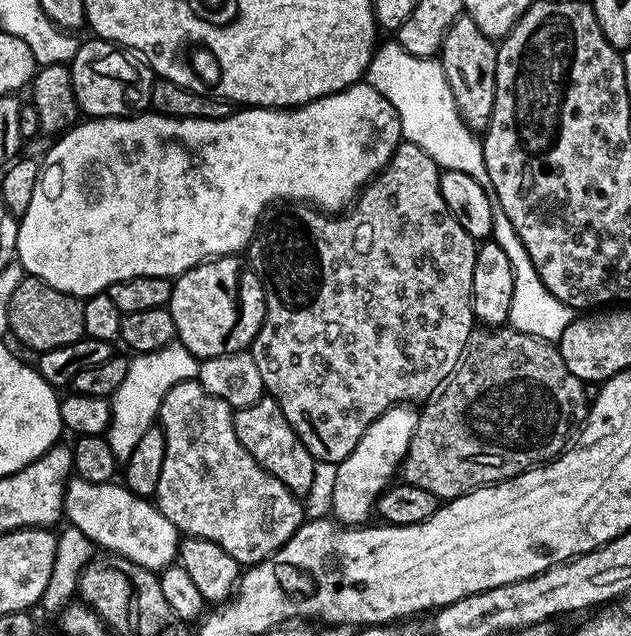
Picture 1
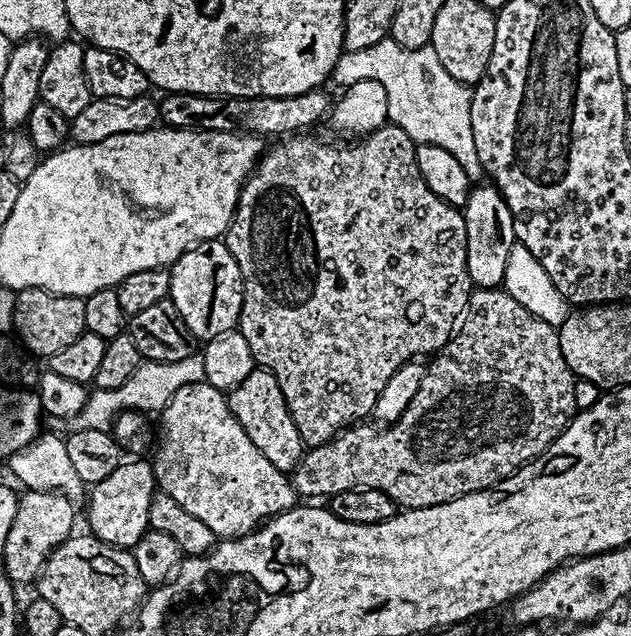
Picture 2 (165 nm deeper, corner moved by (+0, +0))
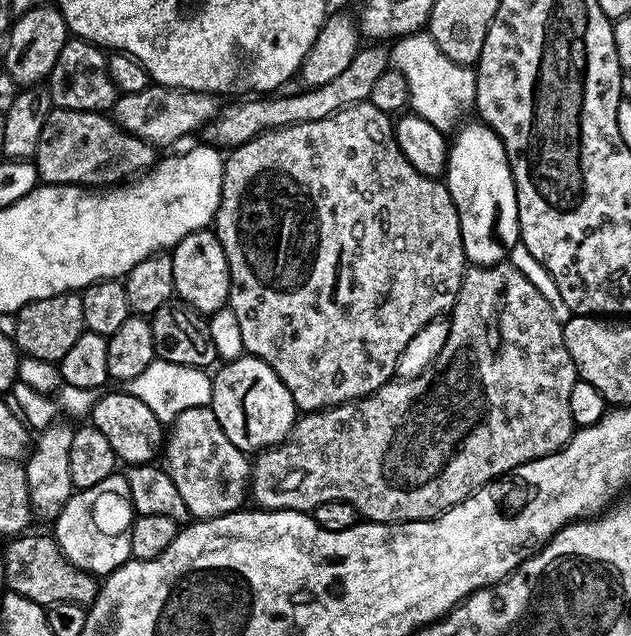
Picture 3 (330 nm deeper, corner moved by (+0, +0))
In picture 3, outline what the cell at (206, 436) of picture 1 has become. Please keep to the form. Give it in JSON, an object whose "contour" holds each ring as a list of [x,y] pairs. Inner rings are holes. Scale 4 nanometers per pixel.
{"contour":[[[211,407],[182,410],[178,418],[170,421],[163,441],[162,467],[170,474],[178,494],[182,494],[189,517],[196,520],[209,520],[237,511],[250,492],[249,457],[226,438]]]}

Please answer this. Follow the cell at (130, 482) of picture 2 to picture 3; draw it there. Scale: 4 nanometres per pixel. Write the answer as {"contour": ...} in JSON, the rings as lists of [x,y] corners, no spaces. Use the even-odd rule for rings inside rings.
{"contour":[[[113,474],[102,478],[98,486],[90,486],[73,491],[70,502],[62,506],[54,521],[54,539],[65,558],[91,576],[103,578],[109,576],[118,566],[132,559],[130,534],[132,533],[132,495],[128,477]]]}

